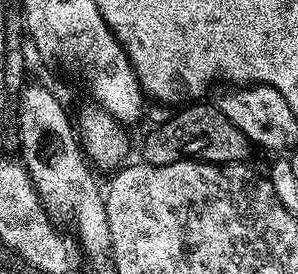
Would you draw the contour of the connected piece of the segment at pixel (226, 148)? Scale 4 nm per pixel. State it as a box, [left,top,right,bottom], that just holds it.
[140,101,251,165]

